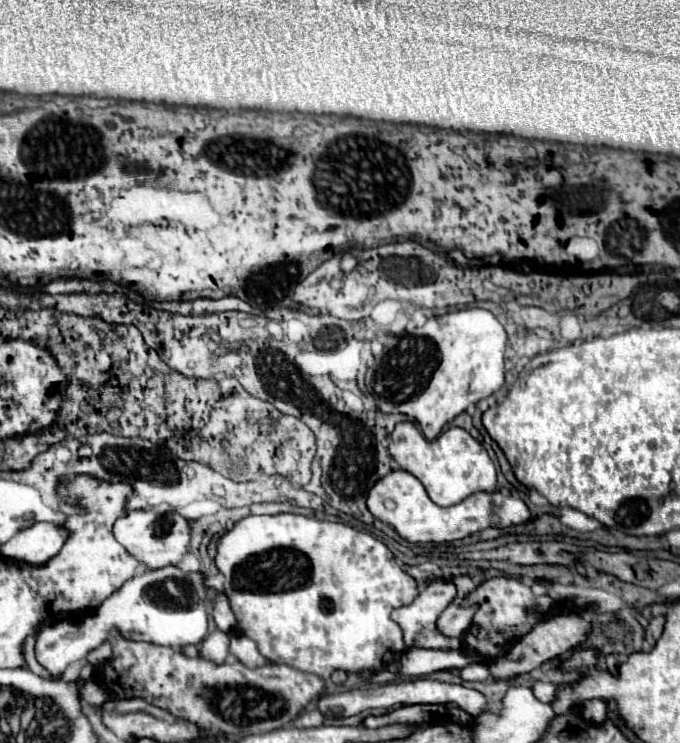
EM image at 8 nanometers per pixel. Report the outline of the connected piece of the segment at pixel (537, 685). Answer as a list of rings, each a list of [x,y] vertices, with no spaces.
[[[534,682],[532,684],[532,692],[536,694],[536,698],[540,702],[546,702],[550,704],[552,700],[556,699],[558,688],[554,684],[548,684],[548,682]]]

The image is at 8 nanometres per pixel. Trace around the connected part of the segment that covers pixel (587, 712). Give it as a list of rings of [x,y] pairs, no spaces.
[[[586,700],[580,706],[580,714],[584,720],[592,720],[596,724],[606,720],[606,702],[604,700]]]

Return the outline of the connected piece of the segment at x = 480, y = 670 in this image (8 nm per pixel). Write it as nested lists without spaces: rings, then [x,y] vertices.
[[[470,664],[458,672],[464,682],[484,682],[490,678],[486,664]]]

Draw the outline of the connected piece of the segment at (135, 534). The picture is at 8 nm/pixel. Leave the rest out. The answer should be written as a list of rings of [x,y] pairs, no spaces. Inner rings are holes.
[[[132,510],[124,518],[116,520],[114,534],[118,536],[118,542],[132,554],[146,570],[158,570],[170,564],[180,562],[188,554],[188,540],[190,540],[190,528],[188,520],[178,516],[178,514],[156,514],[154,510],[150,512],[140,512]]]

